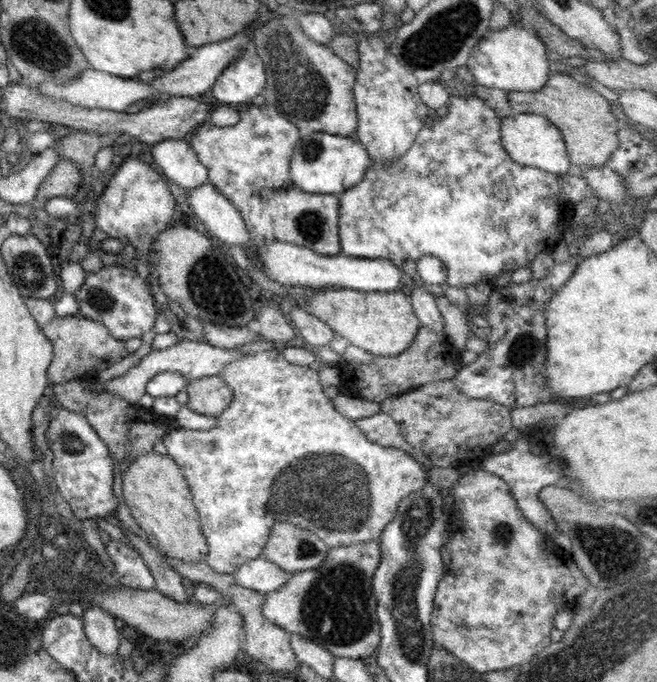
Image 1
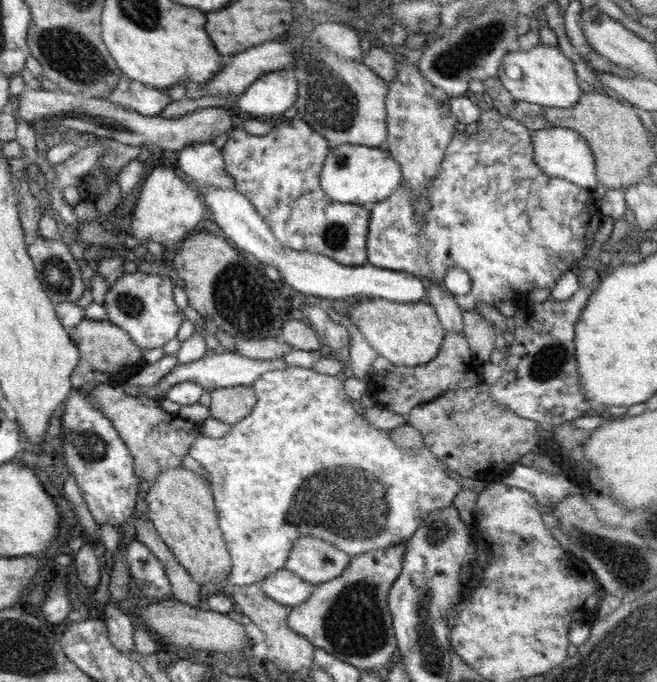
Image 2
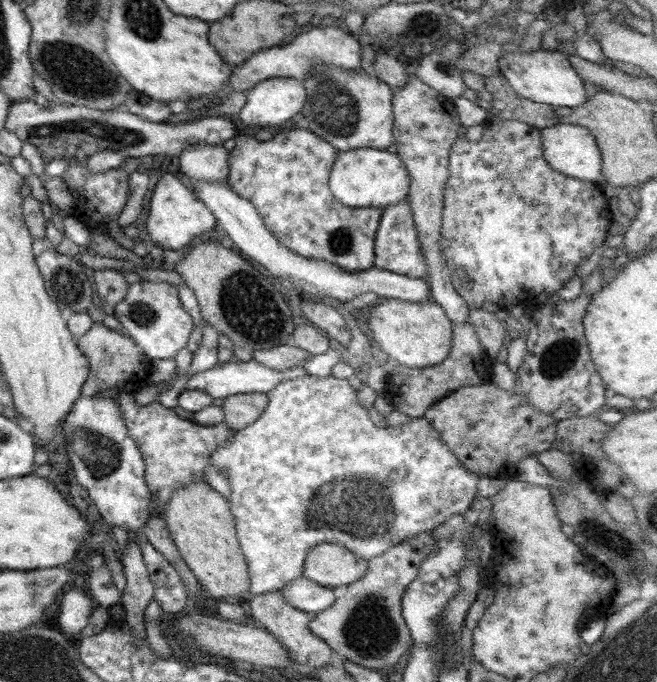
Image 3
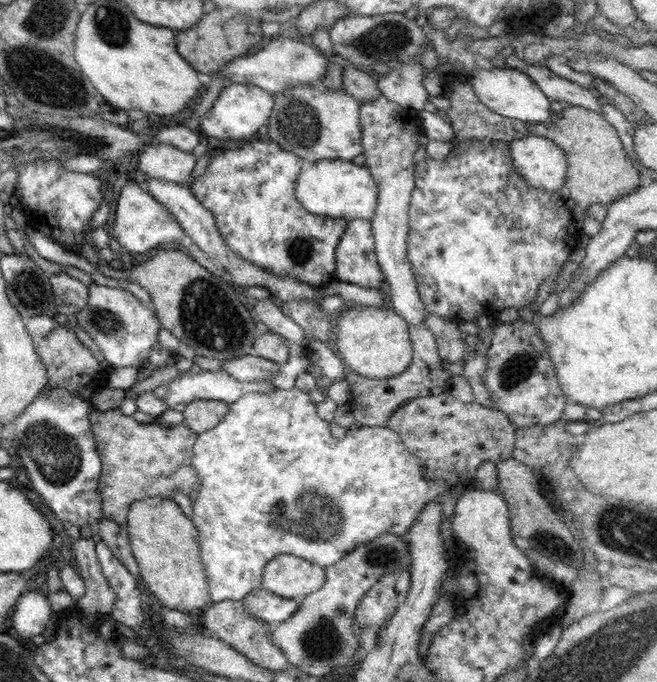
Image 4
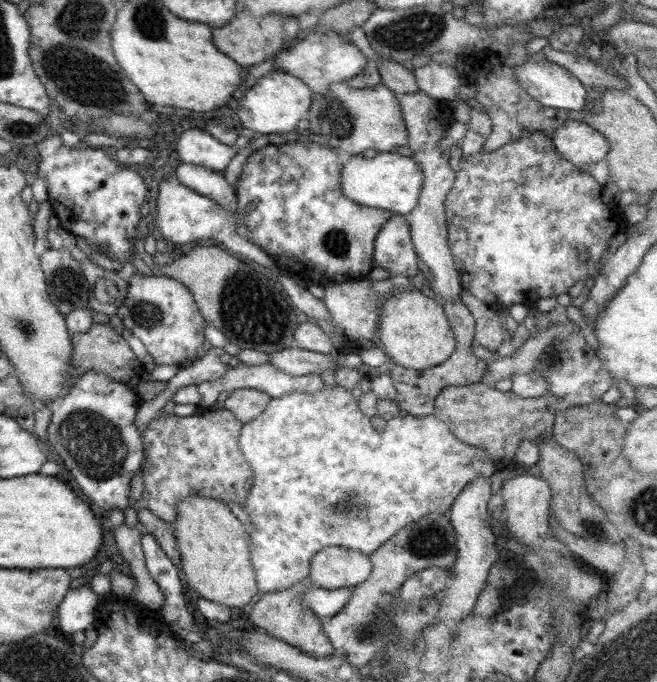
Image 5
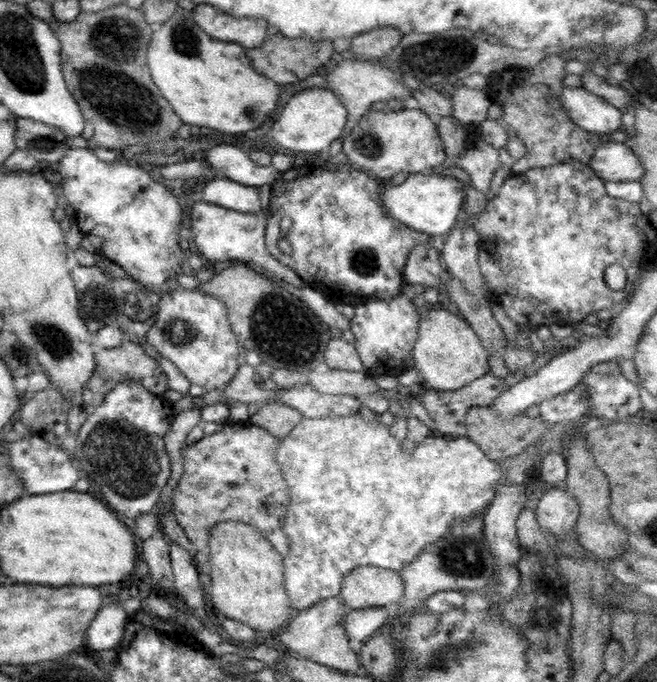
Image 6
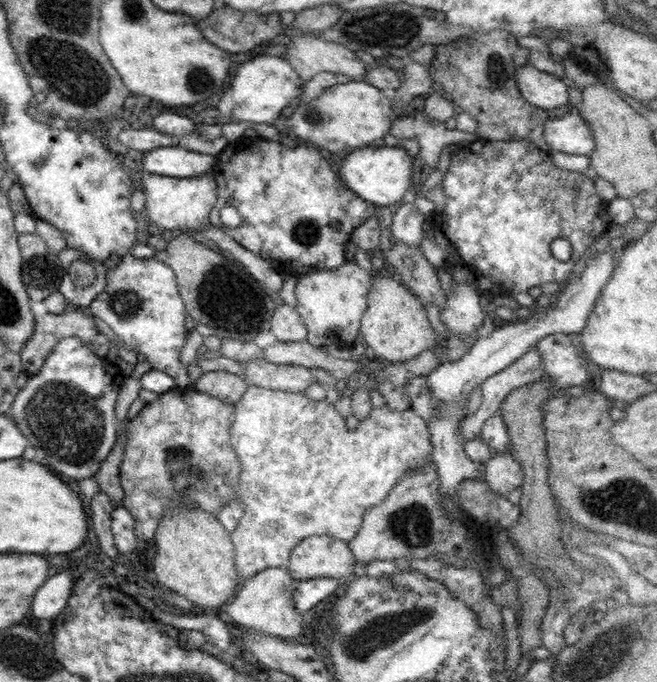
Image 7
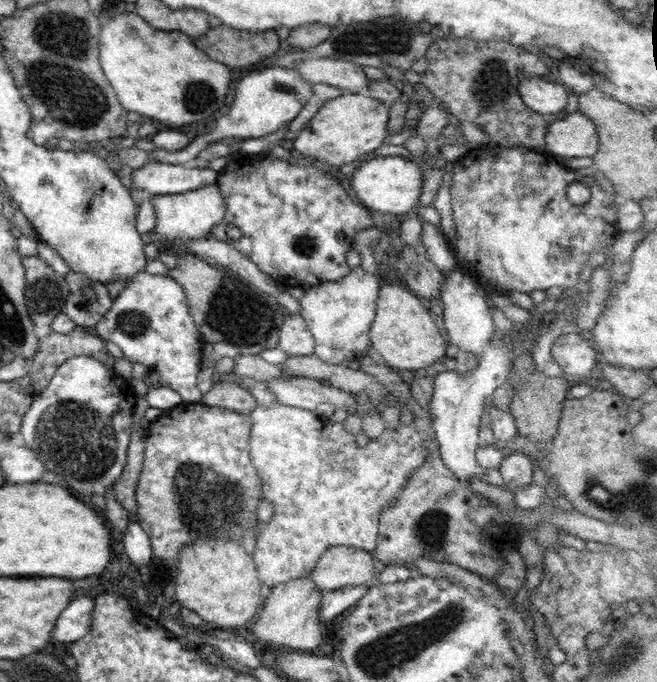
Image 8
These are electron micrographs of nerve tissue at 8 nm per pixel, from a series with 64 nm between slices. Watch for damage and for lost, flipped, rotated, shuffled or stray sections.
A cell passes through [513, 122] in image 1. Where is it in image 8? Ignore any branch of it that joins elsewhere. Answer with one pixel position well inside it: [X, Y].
[574, 136]

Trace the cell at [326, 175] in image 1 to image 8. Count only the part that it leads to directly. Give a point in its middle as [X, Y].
[393, 185]

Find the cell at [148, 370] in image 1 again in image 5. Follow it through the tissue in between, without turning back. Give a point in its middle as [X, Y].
[268, 379]

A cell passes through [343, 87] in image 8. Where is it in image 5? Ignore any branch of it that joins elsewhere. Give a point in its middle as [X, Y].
[325, 59]

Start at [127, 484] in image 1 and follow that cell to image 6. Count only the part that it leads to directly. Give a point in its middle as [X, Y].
[248, 577]

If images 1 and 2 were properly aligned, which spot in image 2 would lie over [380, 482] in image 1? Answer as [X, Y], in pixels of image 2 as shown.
[403, 494]

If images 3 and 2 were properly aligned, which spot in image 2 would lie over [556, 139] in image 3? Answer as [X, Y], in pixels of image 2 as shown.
[552, 141]

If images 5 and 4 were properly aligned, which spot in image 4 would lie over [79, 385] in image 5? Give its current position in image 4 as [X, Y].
[38, 390]

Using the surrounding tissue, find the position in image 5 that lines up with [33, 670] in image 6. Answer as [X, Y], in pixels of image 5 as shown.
[6, 653]

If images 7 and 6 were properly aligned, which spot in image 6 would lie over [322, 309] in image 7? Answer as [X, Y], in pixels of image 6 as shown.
[377, 339]

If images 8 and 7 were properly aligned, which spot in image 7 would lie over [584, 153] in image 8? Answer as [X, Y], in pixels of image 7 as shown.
[583, 151]

